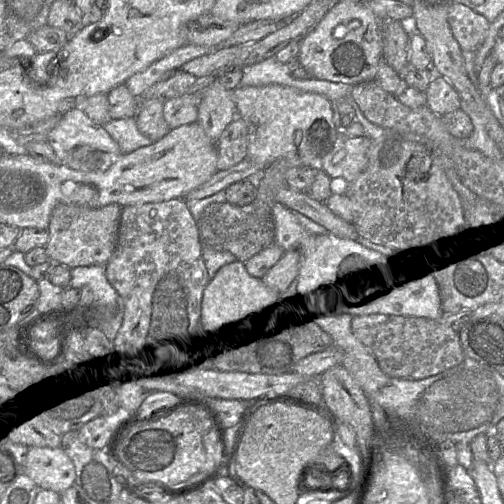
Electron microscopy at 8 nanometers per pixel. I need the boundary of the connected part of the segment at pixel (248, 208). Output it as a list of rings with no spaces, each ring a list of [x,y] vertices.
[[[227,201],[213,203],[206,207],[197,221],[197,226],[202,246],[228,251],[243,263],[272,245],[275,238],[271,211],[264,206],[259,206],[258,203],[244,206],[233,205]]]

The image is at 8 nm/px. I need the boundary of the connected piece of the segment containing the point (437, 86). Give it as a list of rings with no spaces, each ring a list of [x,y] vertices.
[[[436,73],[435,79],[429,83],[424,94],[426,106],[438,116],[460,108],[461,98],[458,92],[446,78]]]

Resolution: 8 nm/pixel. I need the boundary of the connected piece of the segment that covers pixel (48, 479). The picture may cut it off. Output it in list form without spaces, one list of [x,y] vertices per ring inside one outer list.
[[[35,447],[28,450],[23,473],[29,476],[40,489],[62,494],[74,485],[75,468],[61,447]]]

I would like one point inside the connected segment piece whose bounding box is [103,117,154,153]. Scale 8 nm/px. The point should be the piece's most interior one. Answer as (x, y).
(124, 131)

